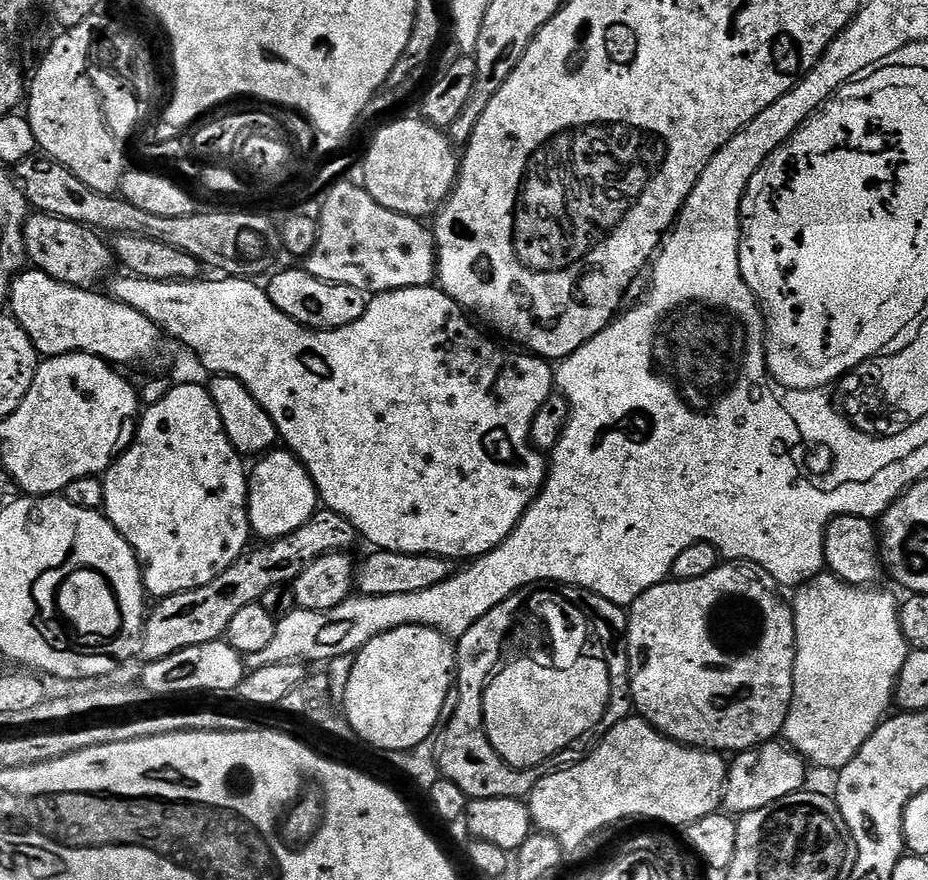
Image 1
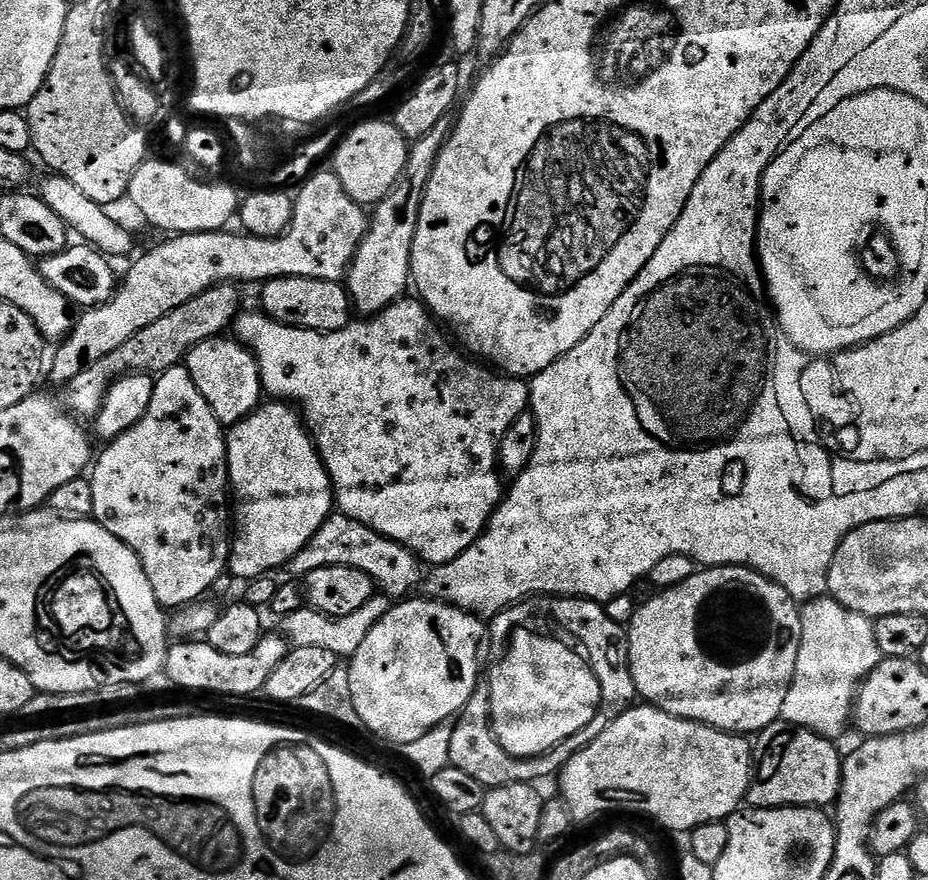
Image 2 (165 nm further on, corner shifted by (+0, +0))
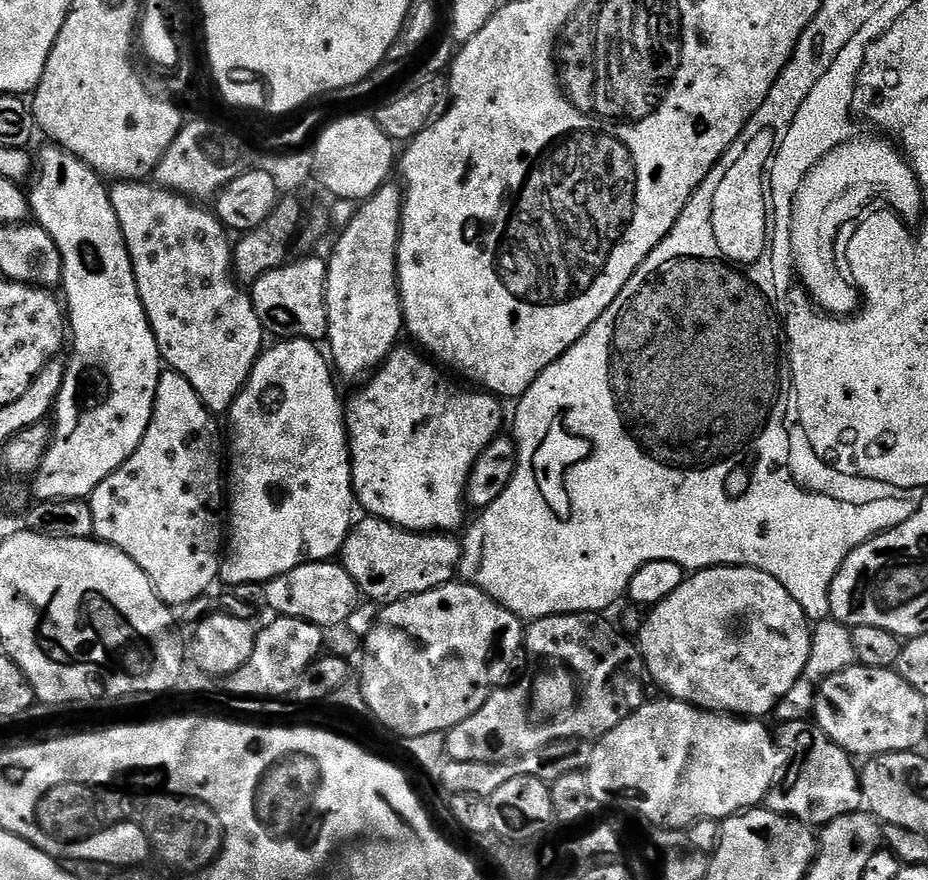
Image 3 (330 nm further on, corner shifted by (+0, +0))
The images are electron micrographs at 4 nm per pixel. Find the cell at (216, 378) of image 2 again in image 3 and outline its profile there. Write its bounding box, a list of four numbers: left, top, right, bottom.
[110,178,266,414]

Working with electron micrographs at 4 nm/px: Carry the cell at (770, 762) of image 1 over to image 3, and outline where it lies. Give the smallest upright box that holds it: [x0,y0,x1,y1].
[766,726,862,826]

